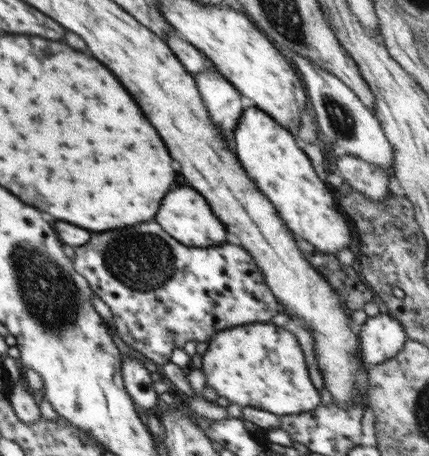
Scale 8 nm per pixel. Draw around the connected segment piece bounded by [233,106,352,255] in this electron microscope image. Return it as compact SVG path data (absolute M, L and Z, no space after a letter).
M256 106L242 111L235 130L238 160L260 192L276 207L290 232L326 254L335 255L342 248L350 249L352 234L348 218L334 203L334 191L316 174L309 156L296 145L291 131Z

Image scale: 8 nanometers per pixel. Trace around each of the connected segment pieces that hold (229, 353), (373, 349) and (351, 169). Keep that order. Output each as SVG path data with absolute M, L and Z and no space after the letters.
M250 323L235 326L217 332L210 340L208 348L202 355L202 372L206 377L206 385L214 388L218 396L224 396L231 403L240 406L260 408L272 414L298 414L314 410L320 404L320 390L316 390L308 378L304 354L296 342L296 338L283 327L268 323Z
M389 314L369 317L363 325L357 327L357 337L361 360L365 366L382 364L390 360L403 349L408 339L400 321Z
M339 152L336 168L352 190L364 194L369 200L384 200L390 193L388 184L392 174L357 156Z

